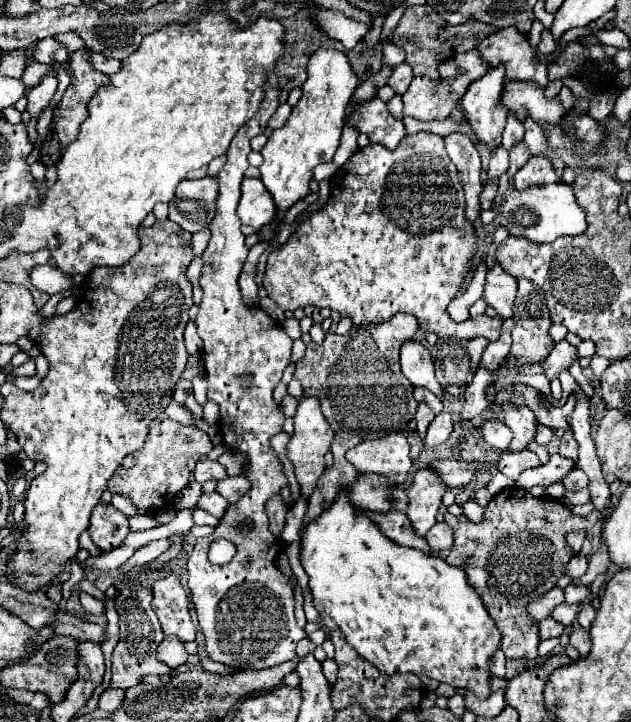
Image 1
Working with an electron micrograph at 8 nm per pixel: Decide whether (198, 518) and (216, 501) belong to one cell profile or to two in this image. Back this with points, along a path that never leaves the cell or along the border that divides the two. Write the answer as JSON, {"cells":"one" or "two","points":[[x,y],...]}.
{"cells":"two","points":[[196,507],[202,508],[203,510],[205,510],[205,512],[208,512],[209,514],[212,514],[213,516],[216,516],[220,519]]}

